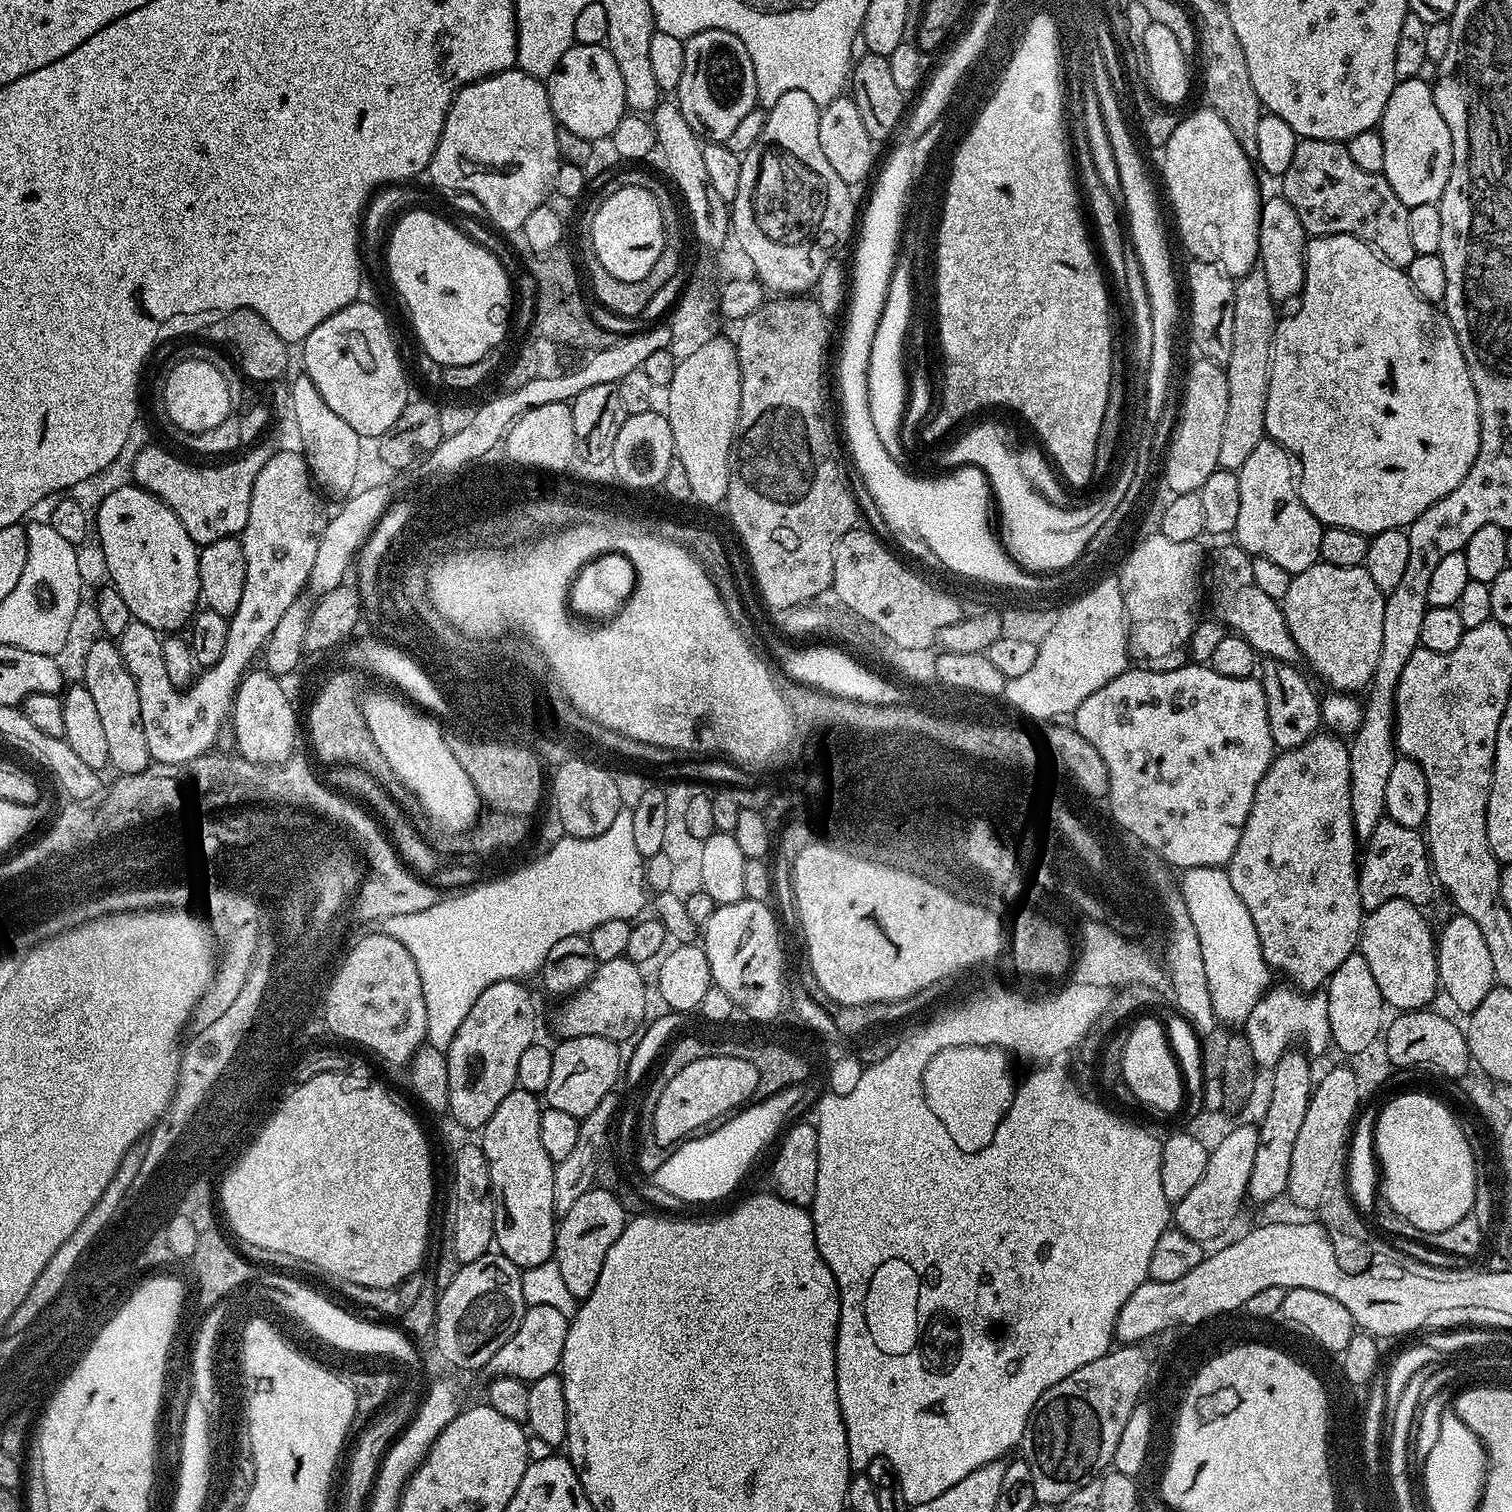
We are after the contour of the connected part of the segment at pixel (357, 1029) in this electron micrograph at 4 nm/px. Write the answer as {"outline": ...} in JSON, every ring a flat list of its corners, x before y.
{"outline":[[383,930,362,937,345,954,344,961,340,960,335,965,323,996,323,1023,327,1031,332,1031,334,1035,341,1036,352,1044,361,1044,362,1047,377,1052,388,1064,407,1065,412,1055,427,1041,426,998,422,994,422,978,418,978,416,960,408,947]]}

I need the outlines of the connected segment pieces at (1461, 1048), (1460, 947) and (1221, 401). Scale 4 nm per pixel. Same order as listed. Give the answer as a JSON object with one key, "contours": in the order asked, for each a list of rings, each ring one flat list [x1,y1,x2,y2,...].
{"contours":[[[1413,1010,1401,1012,1397,1020,1388,1028,1386,1050,1389,1061,1397,1069,1429,1068,1432,1072,1441,1072,1444,1076,1459,1078,1467,1074,1470,1067,1468,1055,1468,1037,1465,1029,1452,1020,1439,1016,1433,1010]],[[1456,914,1453,920,1448,920,1444,924,1444,929,1439,929,1438,943,1436,945,1436,969,1440,975,1439,987,1448,995,1448,1000,1456,1008,1461,1008,1464,1014,1471,1014,1475,1008,1482,1006,1482,998,1490,994,1490,990,1496,984,1494,978,1494,966,1490,963,1490,950,1486,946,1486,941,1482,938,1478,926,1470,922,1470,918]],[[1199,364,1193,372,1185,407,1184,423,1176,437,1172,457,1168,465,1168,480,1173,488,1182,492,1199,492,1202,482,1210,478,1218,467,1218,446,1222,442,1222,426,1226,426,1226,402,1228,383,1226,371,1218,372,1210,364]]]}

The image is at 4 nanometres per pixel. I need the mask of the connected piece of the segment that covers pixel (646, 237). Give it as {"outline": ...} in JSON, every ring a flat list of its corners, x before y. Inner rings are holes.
{"outline":[[624,188,612,194,602,202,593,220,592,238,598,262,622,282,638,282,638,278,646,278,646,274,654,270,654,262,658,262,666,243,664,219,665,211,659,208,649,190]]}

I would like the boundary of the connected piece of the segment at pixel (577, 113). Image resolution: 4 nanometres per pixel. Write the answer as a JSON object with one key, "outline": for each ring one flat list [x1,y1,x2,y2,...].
{"outline":[[573,43,572,48,566,50,566,54,562,54,554,74,546,81,546,87,548,101,552,107,552,114,556,117,557,125,570,130,573,134,578,134,579,138,591,142,607,141,626,115,628,103,626,102,626,86,622,86,622,73,618,70,618,62,614,62,614,54,610,54,610,50,604,44]]}

